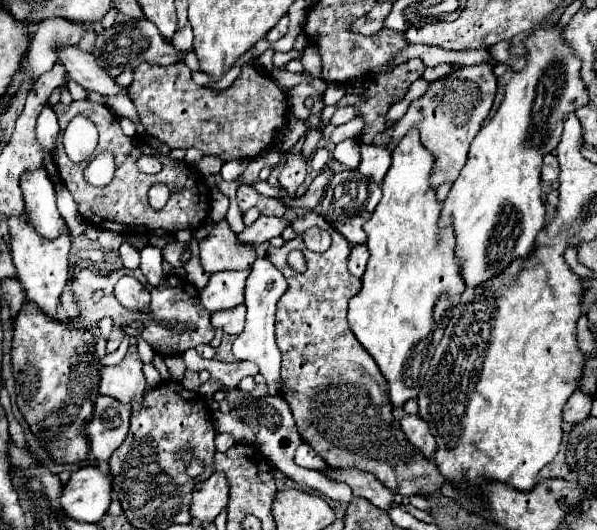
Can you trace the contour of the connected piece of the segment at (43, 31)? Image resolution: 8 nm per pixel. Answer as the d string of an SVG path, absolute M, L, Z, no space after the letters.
M46 18L38 24L38 32L32 38L28 50L28 66L32 78L40 78L44 72L52 70L56 62L56 50L60 44L78 44L80 38L88 32L88 24L72 22L66 18Z

